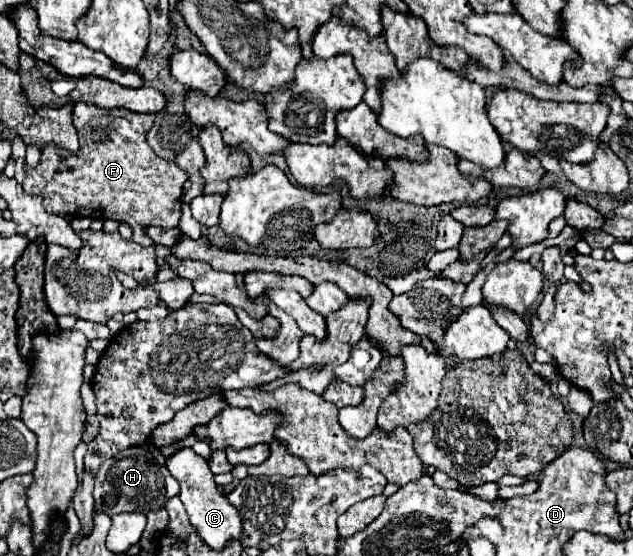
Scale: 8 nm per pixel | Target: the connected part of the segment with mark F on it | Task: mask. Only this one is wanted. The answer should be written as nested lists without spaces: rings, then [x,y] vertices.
[[[76,104],[72,110],[72,124],[80,136],[80,152],[70,154],[50,144],[42,150],[40,166],[26,168],[26,180],[22,184],[26,194],[42,196],[44,208],[50,214],[62,216],[86,216],[86,218],[110,218],[118,222],[130,224],[134,230],[134,242],[142,246],[150,246],[152,242],[144,236],[146,226],[160,226],[160,228],[176,228],[180,222],[180,208],[182,208],[182,186],[188,180],[186,172],[180,170],[176,164],[166,162],[154,154],[154,150],[146,144],[146,132],[154,124],[154,114],[138,114],[132,110],[116,108],[116,110],[102,110],[92,104]]]

